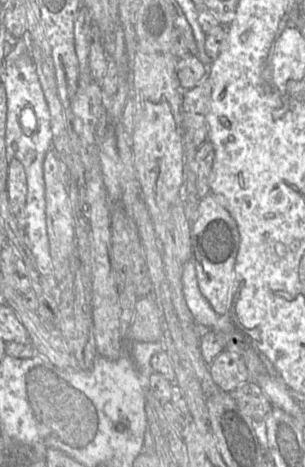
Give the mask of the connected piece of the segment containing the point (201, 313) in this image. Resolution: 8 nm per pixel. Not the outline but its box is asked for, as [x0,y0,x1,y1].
[182,263,247,346]

